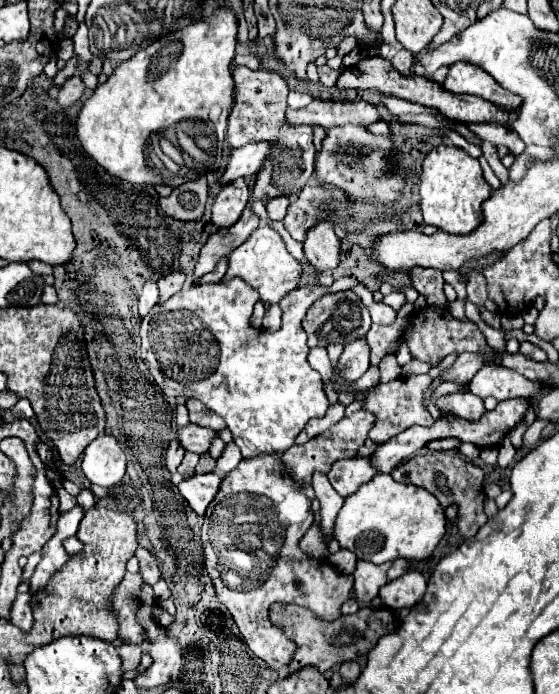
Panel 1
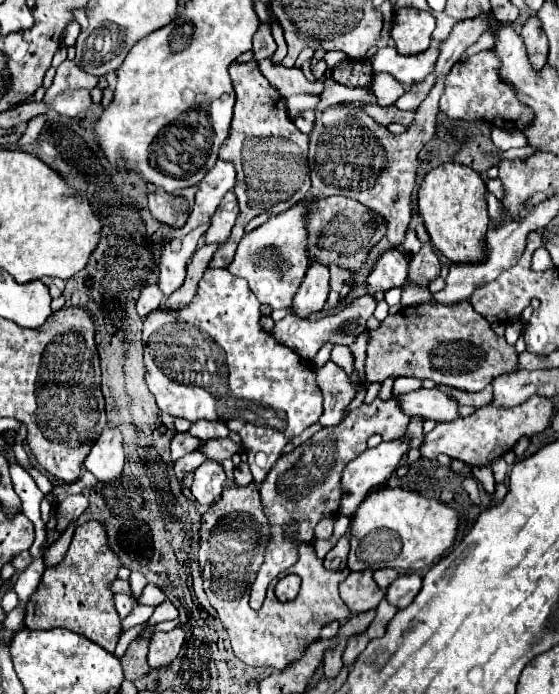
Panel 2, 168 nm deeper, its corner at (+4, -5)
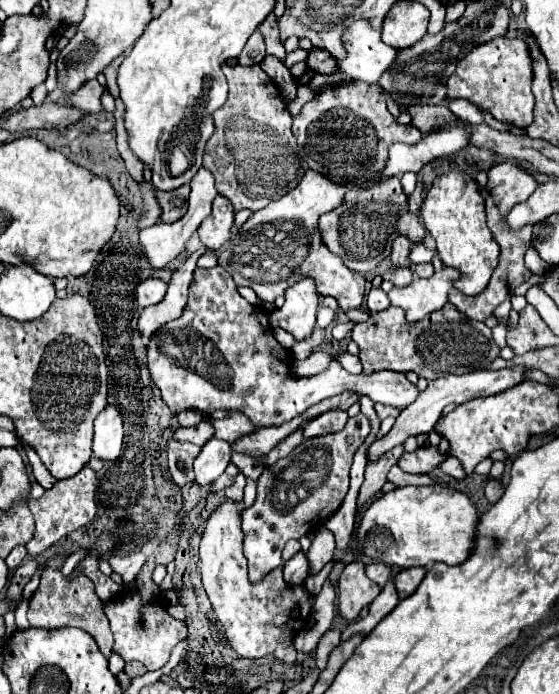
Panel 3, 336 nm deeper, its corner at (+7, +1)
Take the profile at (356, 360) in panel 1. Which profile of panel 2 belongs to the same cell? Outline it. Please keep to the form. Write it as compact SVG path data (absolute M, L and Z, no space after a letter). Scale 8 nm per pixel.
M328 361L324 367L316 367L314 375L324 393L324 413L318 423L322 427L336 427L346 417L346 409L356 395L354 379L332 361Z

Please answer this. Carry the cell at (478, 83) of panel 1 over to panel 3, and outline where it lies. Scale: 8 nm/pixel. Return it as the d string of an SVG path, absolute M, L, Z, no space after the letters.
M497 37L481 47L475 47L461 59L455 73L447 81L447 101L463 97L483 111L489 111L497 121L513 127L529 127L533 121L533 93L531 93L531 59L525 39Z

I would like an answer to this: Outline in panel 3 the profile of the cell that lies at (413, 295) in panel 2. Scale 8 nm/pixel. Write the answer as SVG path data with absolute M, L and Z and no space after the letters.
M405 267L405 269L397 269L393 274L385 273L382 278L392 282L395 287L407 287L415 279L415 273L411 267Z

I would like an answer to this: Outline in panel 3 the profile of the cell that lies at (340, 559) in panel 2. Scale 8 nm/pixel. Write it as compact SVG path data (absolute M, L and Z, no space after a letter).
M297 553L293 559L289 559L287 563L285 563L285 567L283 567L283 579L285 579L285 583L293 583L293 585L299 585L299 583L303 583L305 579L307 579L307 575L309 575L309 571L311 571L311 567L309 567L309 561L307 561L307 557L303 555L303 553Z

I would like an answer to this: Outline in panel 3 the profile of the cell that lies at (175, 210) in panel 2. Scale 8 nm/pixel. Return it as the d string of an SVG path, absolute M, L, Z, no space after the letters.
M181 185L173 191L155 191L155 199L161 207L161 221L173 223L181 219L187 211L187 197L189 197L189 185Z

